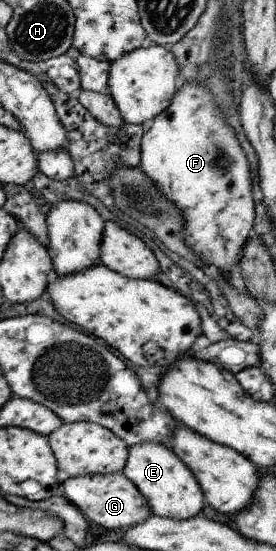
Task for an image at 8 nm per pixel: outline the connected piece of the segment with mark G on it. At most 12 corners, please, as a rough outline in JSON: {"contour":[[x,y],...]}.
{"contour":[[122,471],[68,478],[87,520],[124,531],[153,515]]}

